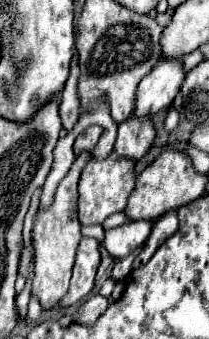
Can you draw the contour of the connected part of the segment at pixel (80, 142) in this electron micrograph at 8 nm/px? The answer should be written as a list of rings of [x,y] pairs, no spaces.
[[[97,125],[89,127],[85,133],[81,133],[75,139],[75,145],[73,145],[75,153],[79,155],[81,151],[93,151],[95,145],[97,145],[97,141],[99,141],[99,137],[101,137],[101,133],[103,133],[103,127],[97,127]]]

